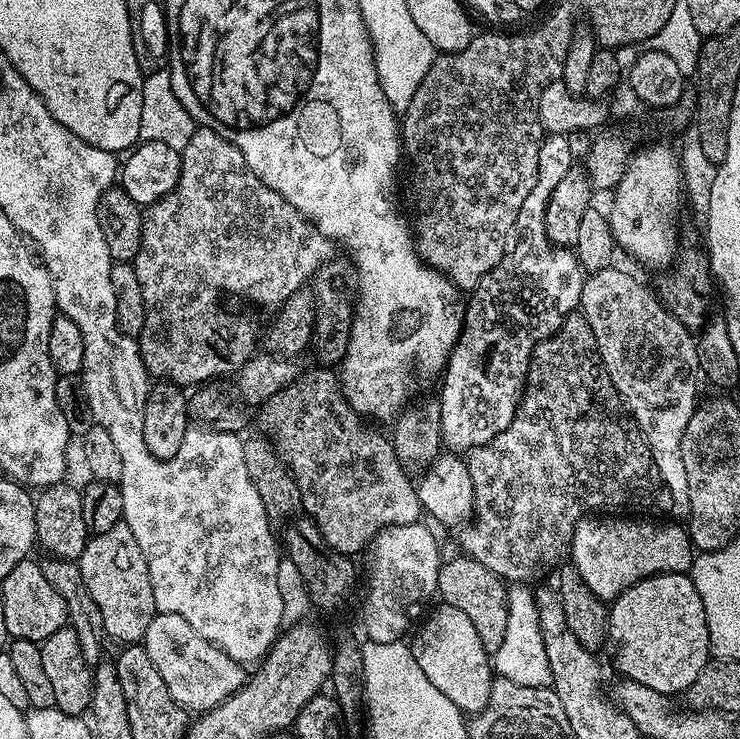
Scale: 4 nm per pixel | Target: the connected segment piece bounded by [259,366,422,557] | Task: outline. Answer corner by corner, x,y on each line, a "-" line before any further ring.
316,366
313,372
298,375
265,401
259,412
263,435
272,441
298,482
307,519
316,523
334,550
355,557
384,528
421,519
416,484
400,464
391,439
375,432
344,400
335,371

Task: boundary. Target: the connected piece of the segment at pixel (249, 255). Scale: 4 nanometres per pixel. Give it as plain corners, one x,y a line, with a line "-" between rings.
197,127
195,129
190,142
187,142
184,150
180,152
180,180
176,183
176,188
170,190
170,194
166,194
158,202
147,205
142,215
144,218
142,242
134,261
138,283
142,286
142,302
146,302
146,322
138,337
142,362
146,366
149,377
181,386
189,386
188,384
200,386
205,382
220,378
216,376
230,375
231,377
240,371
240,368
257,351
258,341
272,317
280,312
291,295
303,289
311,281
312,275
323,264
333,259
334,242
330,237
322,235
298,209
290,206
286,198
282,198
282,194
270,190
270,186
266,186
266,182
262,182
262,178
258,178
258,174
250,170
250,166
246,166
246,158
242,158
242,150
238,150
238,146
226,142
222,134
209,128

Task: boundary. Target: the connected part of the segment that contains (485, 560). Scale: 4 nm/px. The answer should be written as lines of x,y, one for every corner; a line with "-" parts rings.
573,314
565,318
559,330
534,349
528,367
528,378
524,382
524,392
520,395
520,403
516,405
516,413
510,426
506,426
502,434
490,438
490,442
471,449
467,453
466,463
472,483
472,517
457,531
461,531
456,536
457,542
460,543
459,551
472,560
482,562
486,570
490,570
505,582
530,582
526,580
534,579
543,568
558,563
563,556
565,559
570,552
570,534
576,529
576,523
603,509
600,508
603,504
625,504
628,508
656,508
660,499
663,501
666,496
664,483
658,474
658,466
654,466
648,443
644,441
639,426
626,411
616,387
612,385
603,364
600,363
596,339
590,330
590,322
586,322
583,314

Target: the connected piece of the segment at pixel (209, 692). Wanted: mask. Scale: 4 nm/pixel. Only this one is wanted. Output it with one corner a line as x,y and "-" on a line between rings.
159,612
151,620
142,641
150,662
166,683
170,696
190,712
202,714
221,704
244,684
246,670
215,644
209,643
182,618
173,612

